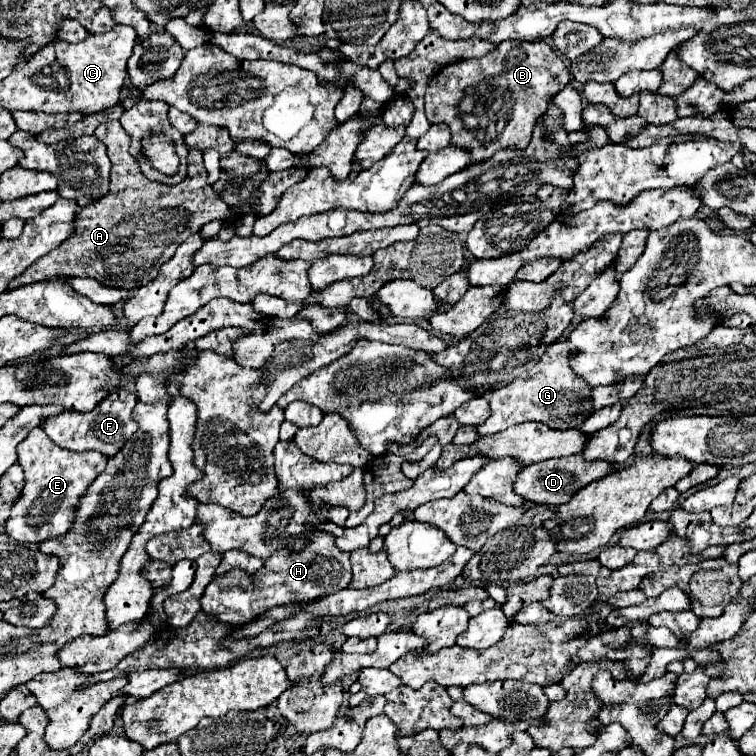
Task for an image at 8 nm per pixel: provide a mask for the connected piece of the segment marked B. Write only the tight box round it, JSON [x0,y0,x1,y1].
[426,41,568,165]

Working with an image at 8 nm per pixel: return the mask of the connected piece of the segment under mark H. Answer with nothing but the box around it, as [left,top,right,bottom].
[200,531,352,625]

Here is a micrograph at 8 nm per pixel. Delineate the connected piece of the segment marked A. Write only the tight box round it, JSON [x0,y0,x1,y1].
[9,121,238,290]

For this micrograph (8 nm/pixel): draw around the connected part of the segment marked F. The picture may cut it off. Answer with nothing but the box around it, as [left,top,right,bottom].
[42,389,138,457]

